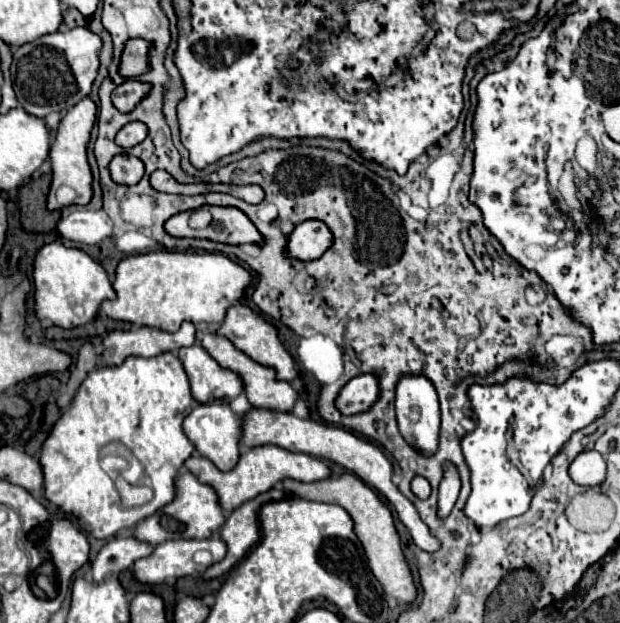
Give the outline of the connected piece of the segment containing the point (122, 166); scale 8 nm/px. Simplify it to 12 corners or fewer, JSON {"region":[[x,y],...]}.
{"region":[[116,155],[110,175],[116,183],[136,185],[144,163],[134,155]]}

